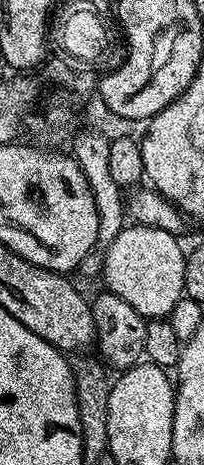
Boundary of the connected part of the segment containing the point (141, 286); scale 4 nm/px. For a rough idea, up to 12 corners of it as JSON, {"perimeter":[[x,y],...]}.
{"perimeter":[[126,224],[105,249],[105,289],[147,320],[184,296],[169,230]]}

